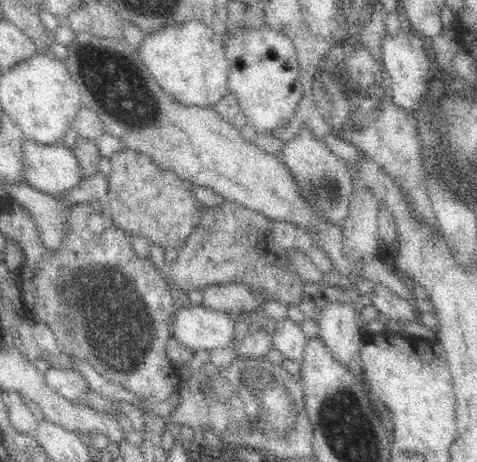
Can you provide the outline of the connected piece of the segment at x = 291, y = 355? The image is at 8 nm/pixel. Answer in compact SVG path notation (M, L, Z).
M288 315L275 322L272 344L282 352L284 358L300 361L307 339L301 324L296 323Z

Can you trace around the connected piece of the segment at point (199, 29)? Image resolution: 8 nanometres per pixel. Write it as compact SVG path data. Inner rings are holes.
M194 18L168 24L164 28L148 32L142 42L138 44L137 51L140 54L140 60L144 62L152 78L160 84L160 88L169 94L174 100L188 106L196 105L197 107L214 107L216 102L227 94L228 82L228 60L224 56L222 46L223 35L218 34L208 27L204 20Z

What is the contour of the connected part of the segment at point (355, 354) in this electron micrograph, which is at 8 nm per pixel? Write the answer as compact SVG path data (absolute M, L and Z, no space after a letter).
M353 303L328 304L320 316L318 338L325 344L332 358L355 378L361 378L359 360L362 332L356 327L358 306Z

